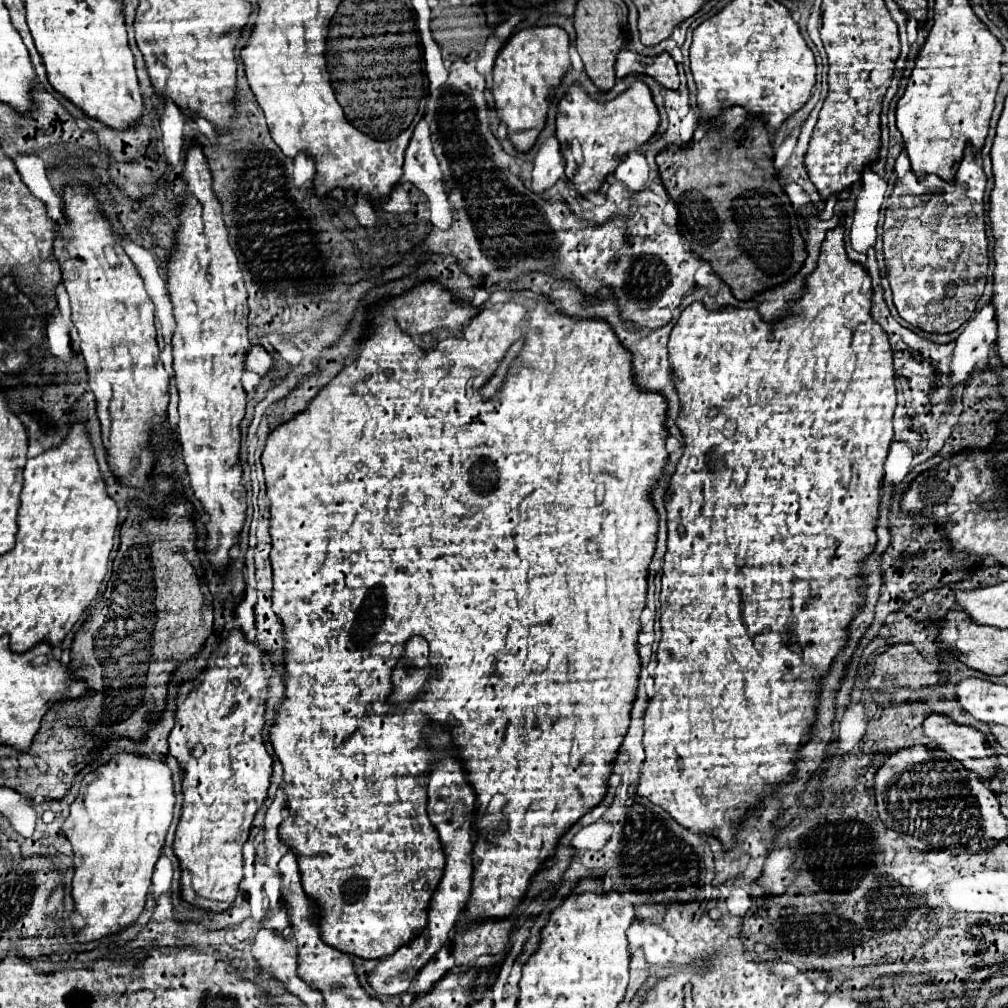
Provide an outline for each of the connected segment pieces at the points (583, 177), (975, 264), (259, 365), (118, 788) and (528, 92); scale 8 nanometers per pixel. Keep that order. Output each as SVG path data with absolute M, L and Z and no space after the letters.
M635 79L631 87L619 93L615 99L605 103L595 101L579 83L573 83L565 93L565 99L559 101L557 111L559 113L555 117L555 135L559 137L561 149L565 151L565 147L573 139L577 139L583 149L583 161L575 165L575 171L569 177L569 181L575 183L579 193L597 191L605 177L615 171L621 157L645 143L657 131L659 125L659 113L651 99L651 91L639 79Z
M969 143L965 147L965 155L957 169L957 175L951 183L937 175L917 177L913 171L907 171L893 185L889 207L885 209L883 251L895 307L899 315L913 327L921 327L923 331L929 333L949 333L959 329L965 321L971 319L973 309L979 297L983 295L989 267L987 253L989 241L985 235L985 207L983 207L985 187L987 177L983 173L981 159L975 157L975 151Z
M251 345L249 353L247 353L245 367L259 375L265 375L271 369L271 355L261 345Z
M121 751L111 759L99 765L95 771L83 777L79 797L71 805L71 815L63 823L63 833L73 845L73 899L75 909L85 917L87 925L79 931L81 939L101 939L109 933L117 933L119 929L131 925L145 907L145 899L151 887L153 867L161 855L161 847L165 843L167 829L173 817L173 773L169 765L161 759L151 759L147 755L135 755Z
M557 25L527 27L515 31L499 49L493 67L493 97L499 119L507 125L507 135L519 151L531 149L537 135L545 127L547 105L553 87L561 83L561 77L569 69L569 35Z

